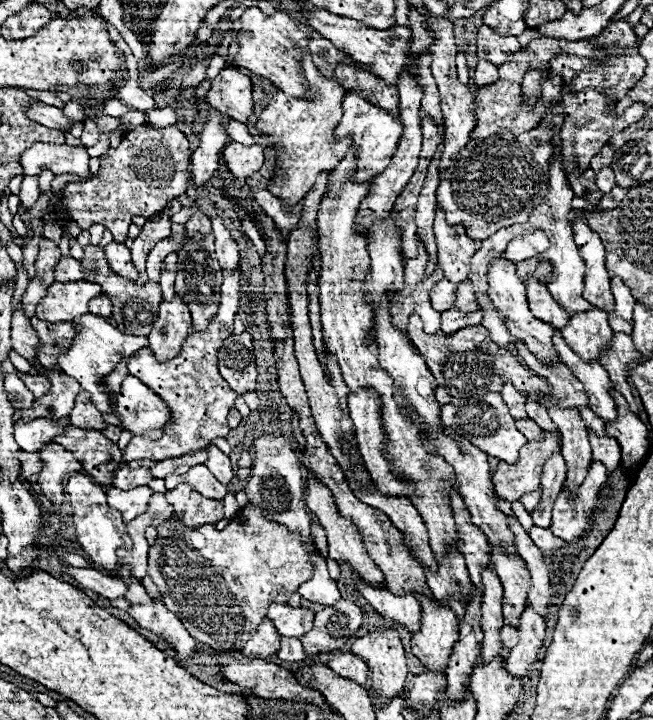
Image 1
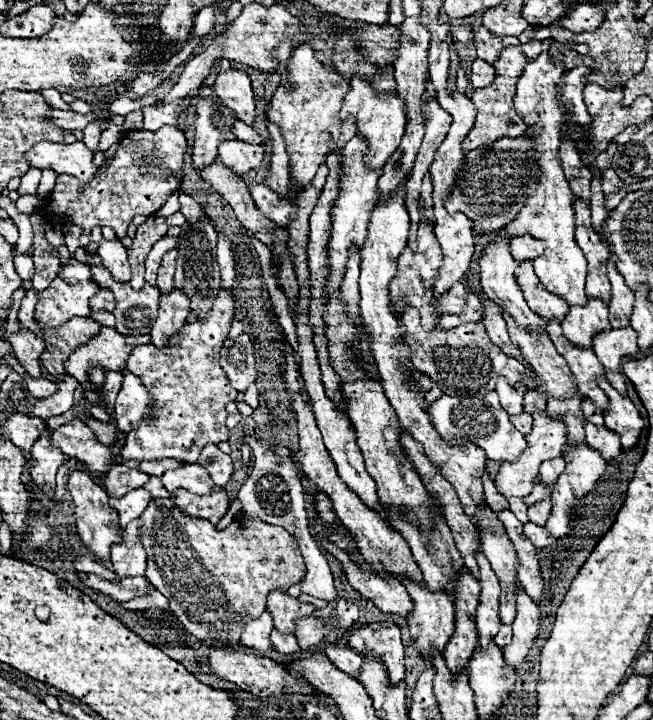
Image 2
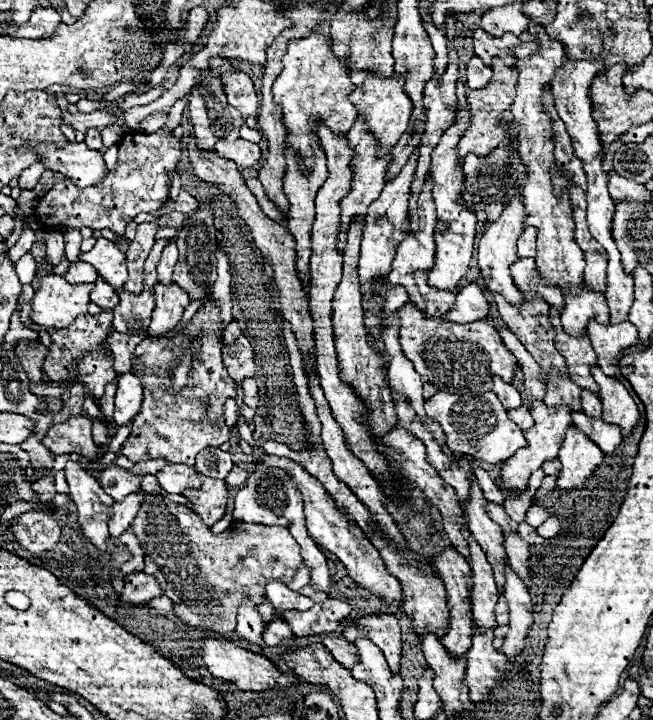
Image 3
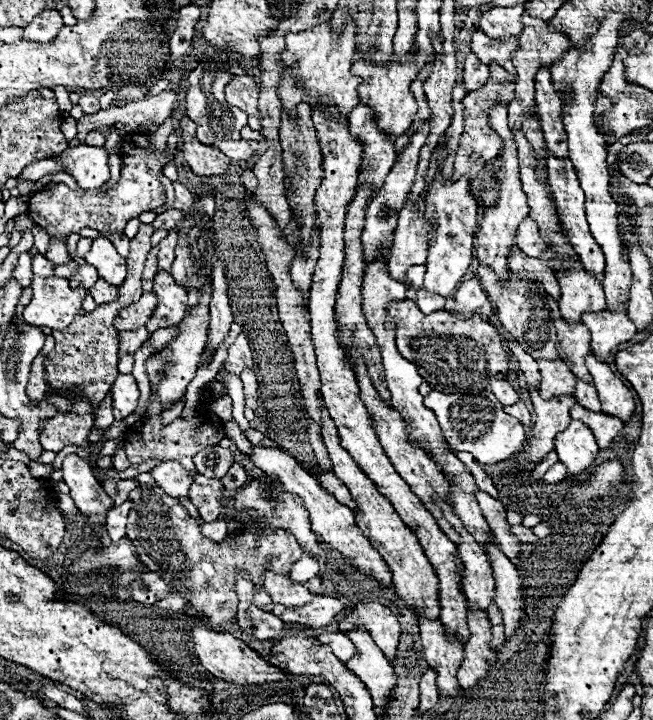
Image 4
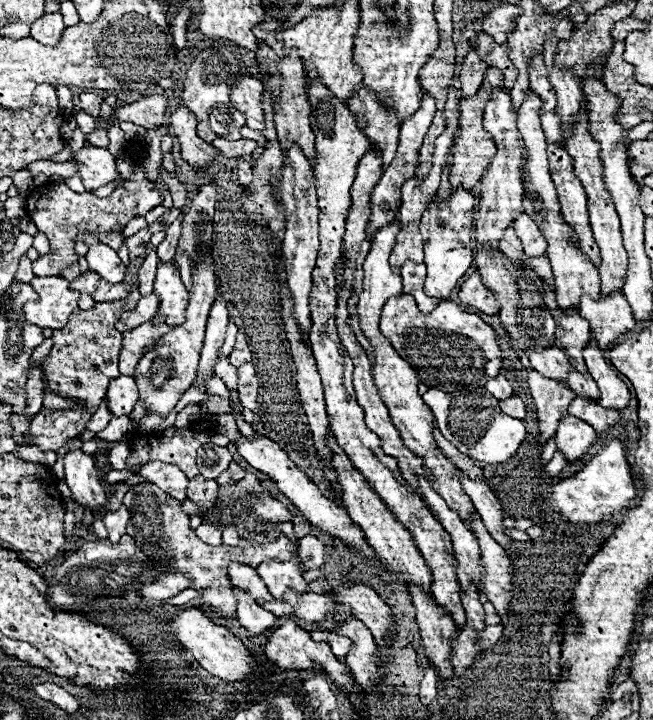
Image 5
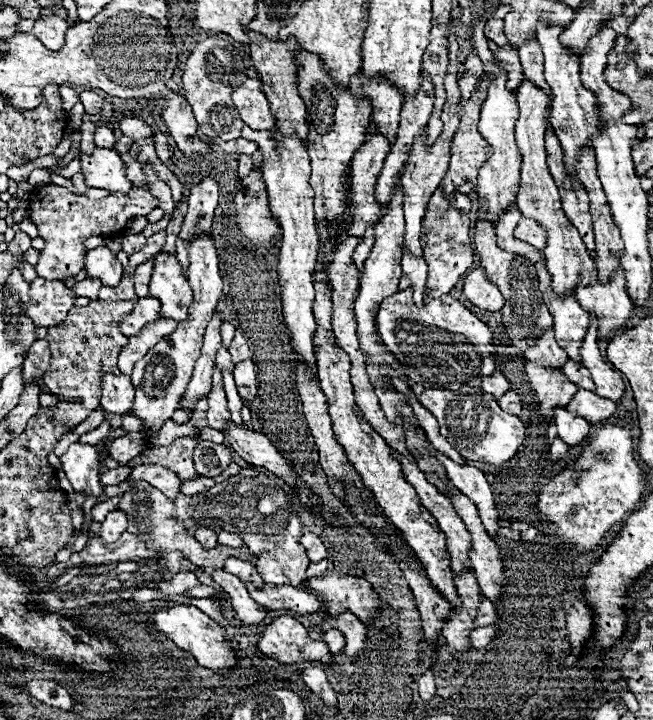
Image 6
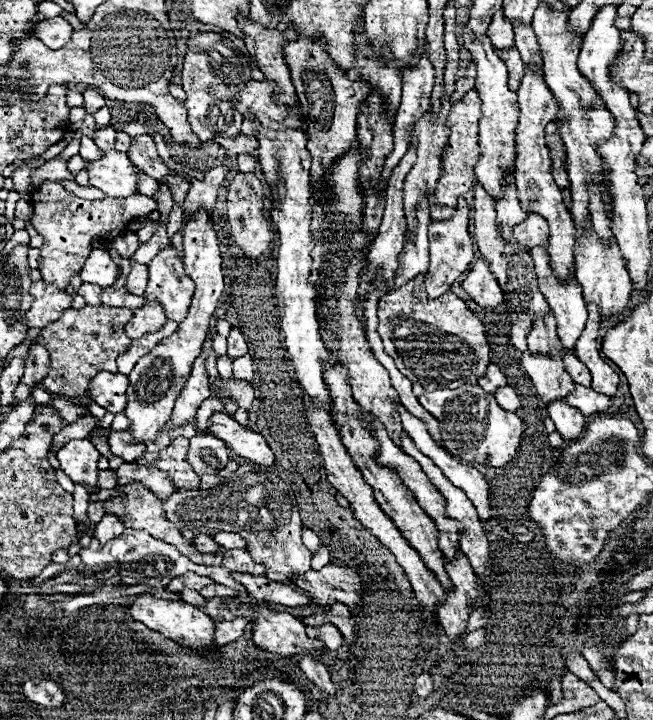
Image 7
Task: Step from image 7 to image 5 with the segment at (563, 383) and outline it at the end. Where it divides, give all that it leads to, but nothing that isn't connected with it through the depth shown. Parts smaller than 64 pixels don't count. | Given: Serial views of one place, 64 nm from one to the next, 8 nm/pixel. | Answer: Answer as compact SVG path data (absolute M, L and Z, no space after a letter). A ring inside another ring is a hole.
M528 370L528 388L538 408L538 444L544 446L554 436L560 420L568 414L566 408L576 398L576 394L570 388L560 386L558 382L544 378L534 370Z

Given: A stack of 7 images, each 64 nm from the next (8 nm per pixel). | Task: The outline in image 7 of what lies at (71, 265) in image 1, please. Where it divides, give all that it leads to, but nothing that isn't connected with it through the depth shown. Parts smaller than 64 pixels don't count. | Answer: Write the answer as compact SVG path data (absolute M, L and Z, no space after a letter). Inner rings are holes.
M82 284L80 288L76 288L76 294L84 296L84 300L94 306L100 304L100 292L102 292L102 288L98 284Z

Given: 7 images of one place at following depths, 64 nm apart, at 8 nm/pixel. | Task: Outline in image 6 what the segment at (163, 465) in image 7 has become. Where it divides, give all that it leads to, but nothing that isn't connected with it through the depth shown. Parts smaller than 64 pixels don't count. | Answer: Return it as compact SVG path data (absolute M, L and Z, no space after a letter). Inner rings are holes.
M182 436L182 438L176 438L170 446L146 448L140 456L130 460L128 466L142 464L142 458L148 458L152 454L152 456L158 456L158 464L178 472L182 482L192 480L198 476L198 472L194 470L194 464L192 464L192 448L196 446L196 440L198 440L198 436Z

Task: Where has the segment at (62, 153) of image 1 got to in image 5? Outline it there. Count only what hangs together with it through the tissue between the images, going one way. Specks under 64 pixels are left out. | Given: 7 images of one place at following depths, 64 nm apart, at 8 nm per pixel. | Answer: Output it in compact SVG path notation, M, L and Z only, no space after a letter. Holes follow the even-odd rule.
M84 146L74 154L72 160L76 162L78 174L86 190L96 190L118 176L116 158L106 148Z

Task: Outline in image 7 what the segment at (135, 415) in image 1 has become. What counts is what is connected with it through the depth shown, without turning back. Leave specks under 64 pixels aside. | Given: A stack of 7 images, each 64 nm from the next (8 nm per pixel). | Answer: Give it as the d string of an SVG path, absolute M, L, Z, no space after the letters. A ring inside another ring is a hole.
M100 372L90 382L94 402L100 404L102 408L106 408L112 414L126 410L126 404L128 404L126 390L128 390L128 386L130 386L128 376L112 374L112 372Z

